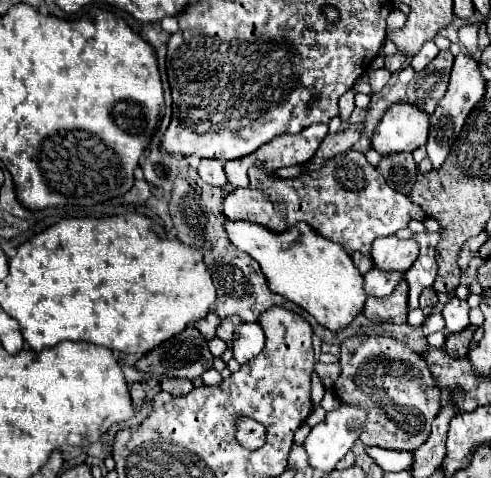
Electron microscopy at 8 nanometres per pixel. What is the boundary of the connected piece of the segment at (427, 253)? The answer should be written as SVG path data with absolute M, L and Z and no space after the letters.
M443 228L429 234L415 234L415 242L419 242L419 256L415 264L405 272L405 280L409 282L409 310L419 308L419 294L423 288L431 286L437 276L437 262L435 262L435 246L441 240Z

